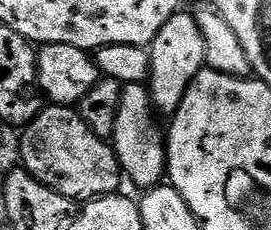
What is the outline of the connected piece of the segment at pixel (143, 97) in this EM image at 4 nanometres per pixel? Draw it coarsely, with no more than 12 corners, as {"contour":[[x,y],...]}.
{"contour":[[125,83],[113,146],[135,187],[164,182],[167,145],[150,90]]}

